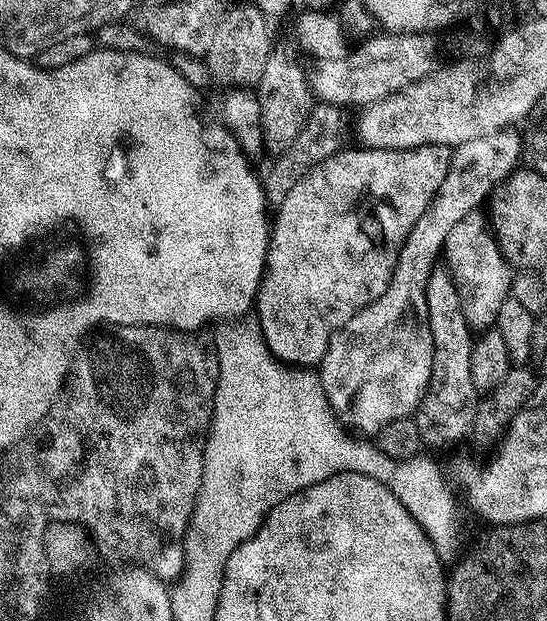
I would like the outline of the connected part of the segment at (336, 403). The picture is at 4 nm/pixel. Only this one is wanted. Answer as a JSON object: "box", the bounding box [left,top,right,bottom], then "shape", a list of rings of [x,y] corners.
{"box":[319,127,523,435],"shape":[[[513,127],[456,146],[449,158],[447,179],[443,179],[439,191],[433,196],[433,202],[427,207],[427,211],[423,211],[419,223],[411,227],[411,235],[407,235],[399,251],[397,266],[391,275],[391,283],[387,283],[387,291],[383,291],[379,299],[356,313],[331,339],[319,366],[321,386],[327,395],[329,406],[339,414],[346,426],[354,425],[361,432],[358,434],[375,435],[383,427],[387,427],[387,423],[410,416],[420,406],[421,396],[429,385],[429,376],[433,370],[433,336],[429,330],[429,308],[425,302],[429,272],[438,262],[451,227],[455,227],[459,219],[478,210],[485,196],[487,199],[518,168],[517,160],[522,160],[522,157],[523,137]]]}

